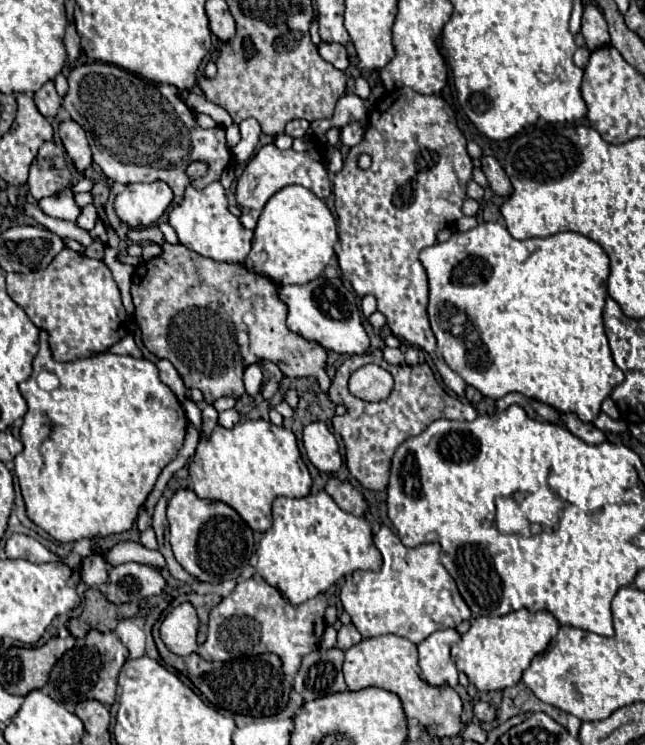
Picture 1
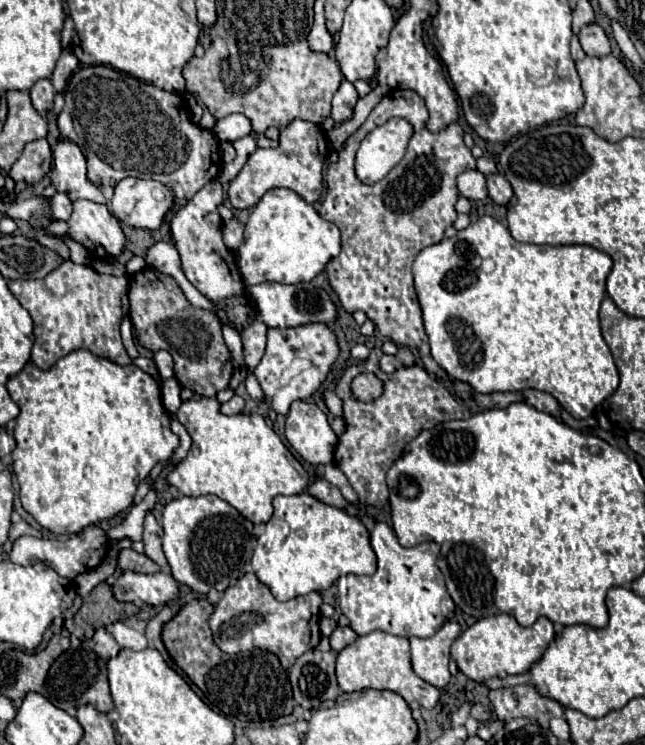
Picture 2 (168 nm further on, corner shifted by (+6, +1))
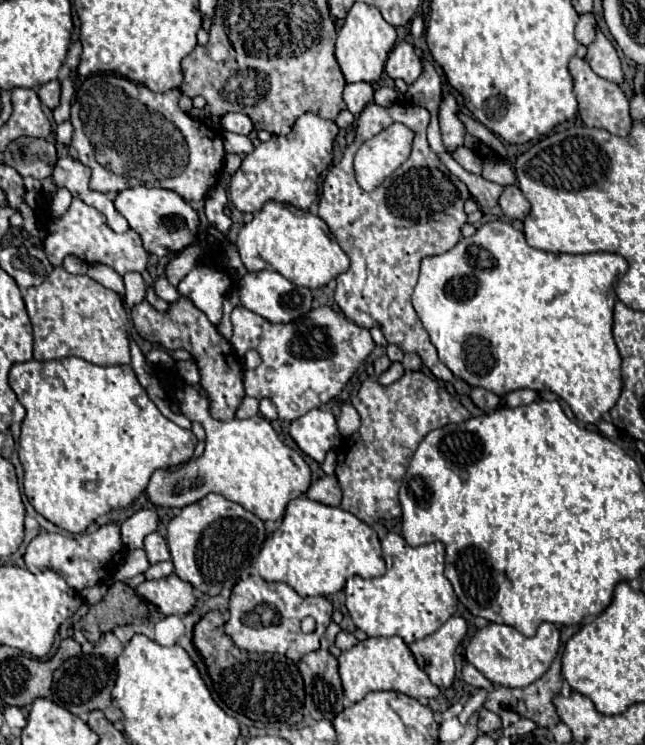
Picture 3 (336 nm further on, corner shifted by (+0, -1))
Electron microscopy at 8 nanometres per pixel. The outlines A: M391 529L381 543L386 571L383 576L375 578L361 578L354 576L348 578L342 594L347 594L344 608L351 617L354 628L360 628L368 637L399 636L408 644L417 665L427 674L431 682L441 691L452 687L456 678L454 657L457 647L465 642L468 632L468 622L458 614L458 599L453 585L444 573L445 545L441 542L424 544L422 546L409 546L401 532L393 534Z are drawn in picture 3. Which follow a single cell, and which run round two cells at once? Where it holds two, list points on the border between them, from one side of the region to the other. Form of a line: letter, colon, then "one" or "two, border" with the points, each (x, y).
A: two, border (457, 613), (451, 615), (432, 633), (416, 639), (408, 645)

